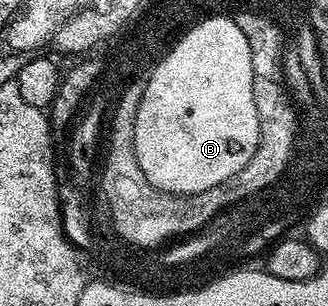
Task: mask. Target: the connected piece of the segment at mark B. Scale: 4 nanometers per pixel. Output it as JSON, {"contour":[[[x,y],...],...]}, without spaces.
{"contour":[[[225,16],[217,18],[215,23],[207,23],[203,20],[201,26],[199,26],[199,31],[190,31],[175,47],[175,55],[169,56],[167,63],[157,65],[153,70],[153,75],[149,78],[148,84],[145,85],[145,93],[137,110],[135,127],[137,165],[141,165],[141,173],[145,173],[145,177],[154,187],[174,195],[201,193],[205,189],[213,189],[213,185],[221,185],[221,181],[229,181],[229,177],[233,177],[233,173],[241,173],[241,169],[245,169],[245,165],[249,165],[249,157],[253,157],[253,153],[259,144],[257,105],[253,105],[254,80],[255,74],[253,73],[253,63],[249,57],[249,45],[246,44],[239,25]]]}

